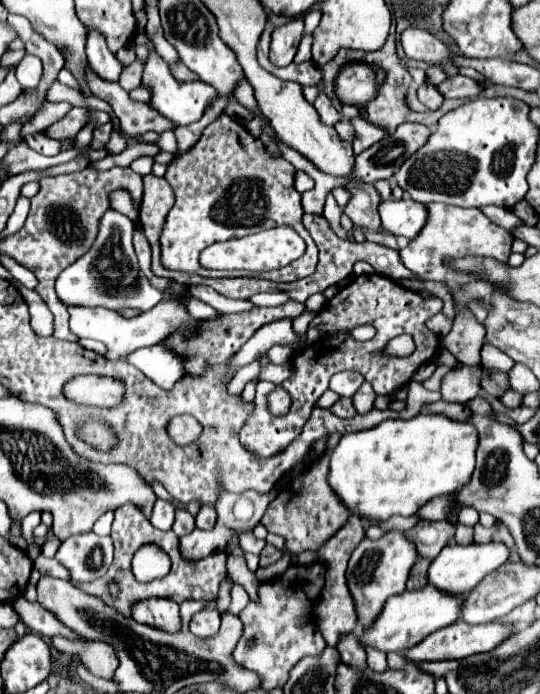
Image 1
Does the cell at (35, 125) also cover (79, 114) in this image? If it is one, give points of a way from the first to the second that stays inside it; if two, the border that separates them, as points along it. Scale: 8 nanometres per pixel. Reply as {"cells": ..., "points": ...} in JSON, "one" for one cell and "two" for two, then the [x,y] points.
{"cells":"two","points":[[43,132],[49,125],[53,125],[55,121],[65,117],[73,107]]}

